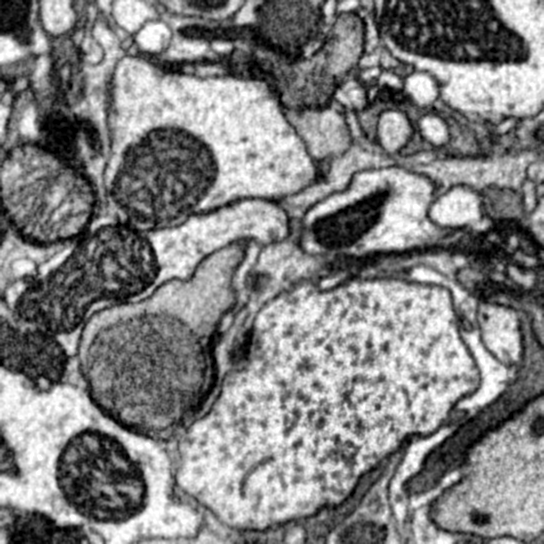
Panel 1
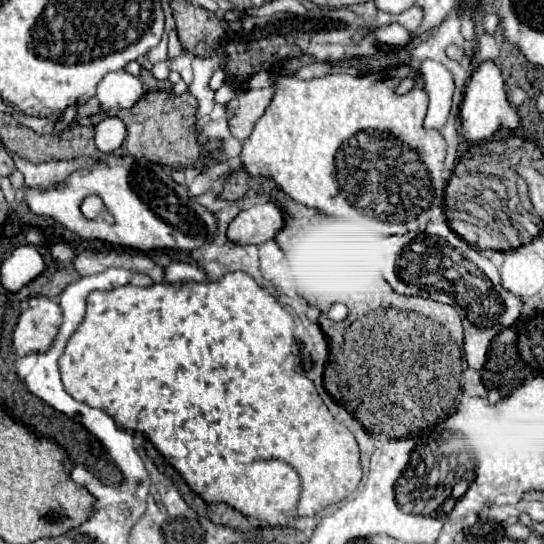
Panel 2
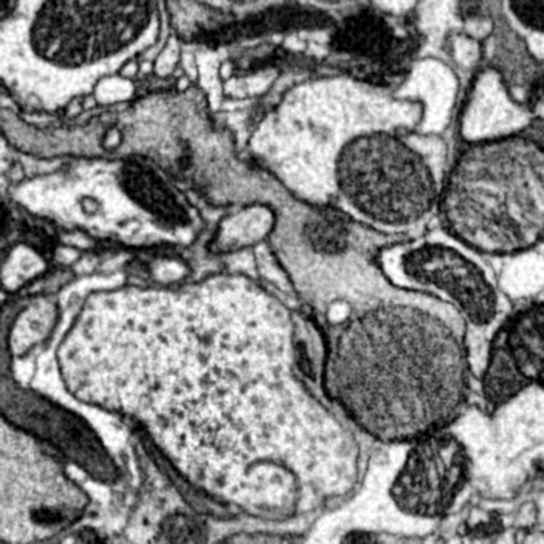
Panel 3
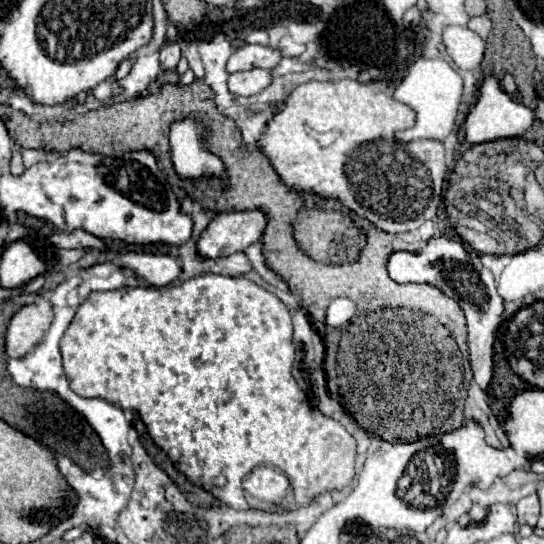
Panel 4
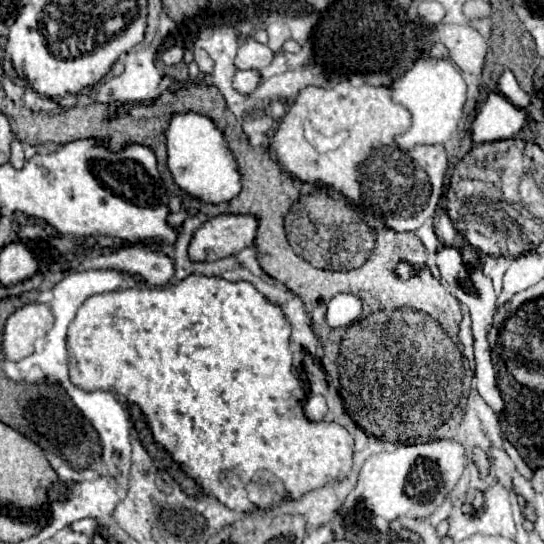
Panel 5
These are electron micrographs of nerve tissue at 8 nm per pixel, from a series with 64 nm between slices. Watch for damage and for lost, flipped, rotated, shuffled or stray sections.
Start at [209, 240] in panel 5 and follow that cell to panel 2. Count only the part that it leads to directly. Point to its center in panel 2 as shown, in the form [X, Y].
[260, 224]

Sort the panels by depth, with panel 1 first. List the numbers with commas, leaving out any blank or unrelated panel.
1, 2, 3, 4, 5

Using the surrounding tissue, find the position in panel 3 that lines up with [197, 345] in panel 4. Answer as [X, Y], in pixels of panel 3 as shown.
[197, 345]

